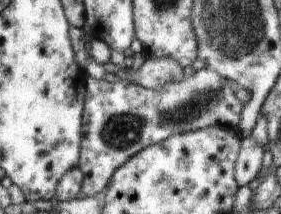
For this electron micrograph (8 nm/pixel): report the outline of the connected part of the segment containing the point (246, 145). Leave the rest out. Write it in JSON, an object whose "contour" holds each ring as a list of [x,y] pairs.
{"contour":[[[254,137],[241,138],[239,154],[234,167],[234,179],[239,186],[247,185],[257,178],[262,169],[265,147],[258,145]]]}

